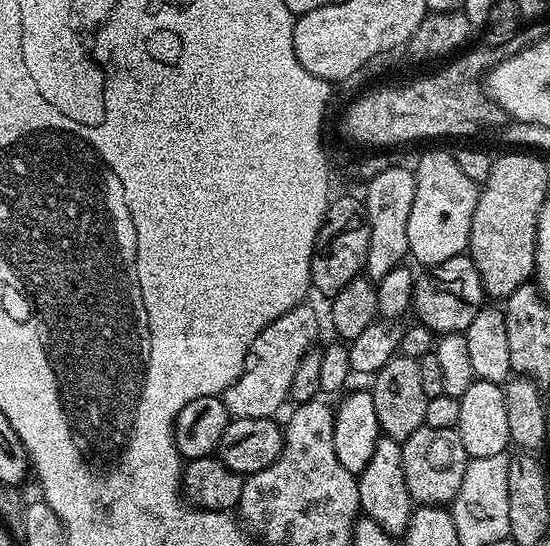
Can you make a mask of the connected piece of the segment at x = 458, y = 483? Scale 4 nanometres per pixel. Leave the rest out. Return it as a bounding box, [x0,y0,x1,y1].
[402,426,468,507]

